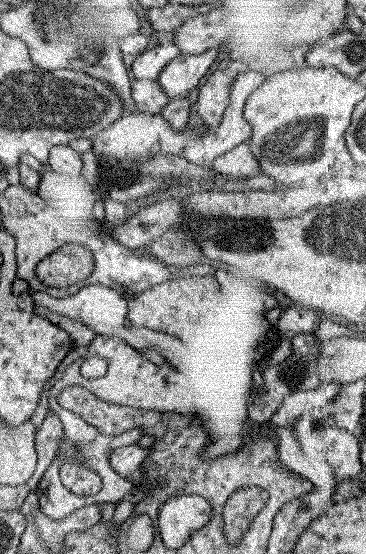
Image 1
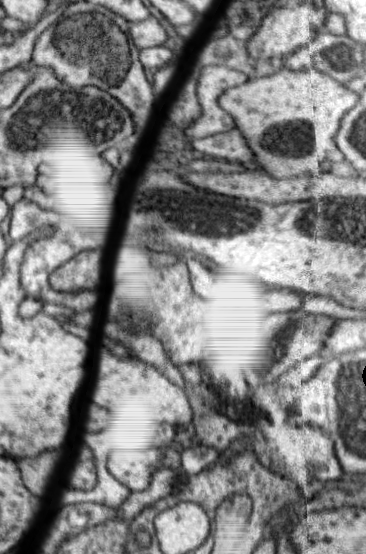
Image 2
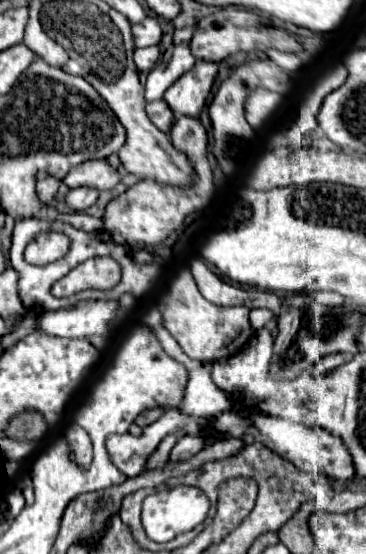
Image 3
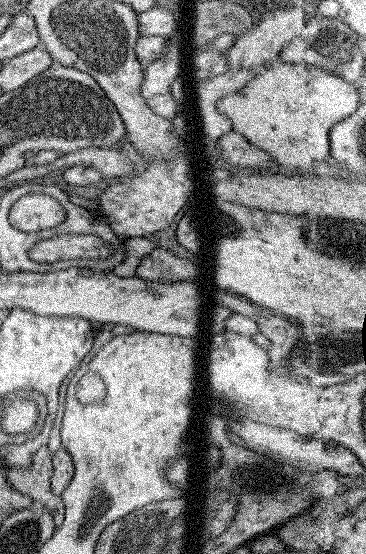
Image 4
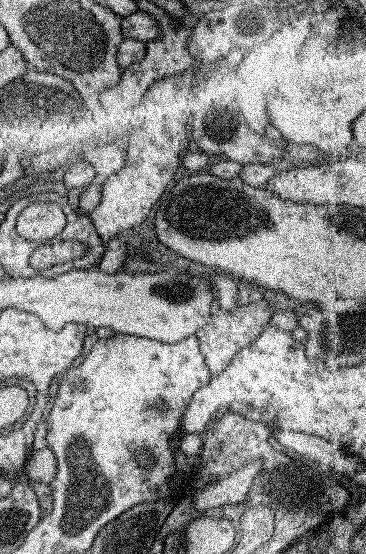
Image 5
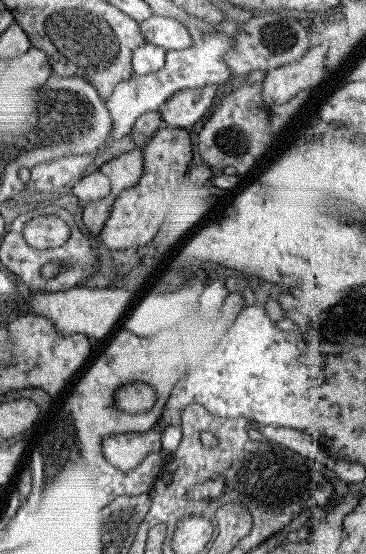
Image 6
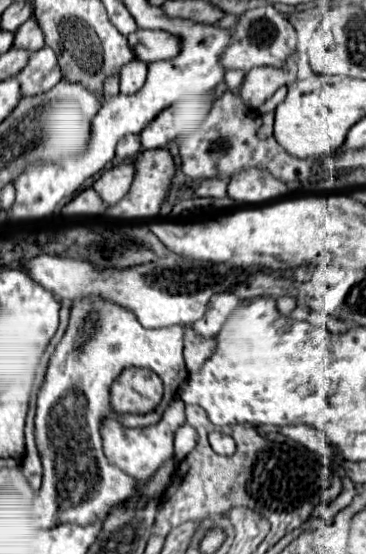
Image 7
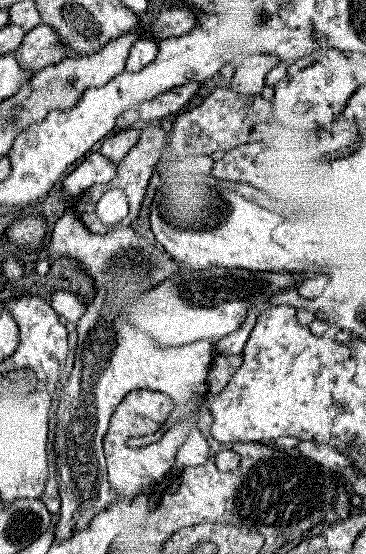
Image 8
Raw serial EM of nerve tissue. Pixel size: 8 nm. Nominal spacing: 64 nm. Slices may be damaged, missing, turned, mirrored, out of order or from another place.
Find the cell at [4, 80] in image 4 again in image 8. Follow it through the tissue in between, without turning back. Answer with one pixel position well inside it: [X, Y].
[42, 47]

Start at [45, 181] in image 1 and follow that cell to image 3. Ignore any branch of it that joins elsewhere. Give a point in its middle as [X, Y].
[81, 199]

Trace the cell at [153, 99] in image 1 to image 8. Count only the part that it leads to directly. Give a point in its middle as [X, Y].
[128, 119]

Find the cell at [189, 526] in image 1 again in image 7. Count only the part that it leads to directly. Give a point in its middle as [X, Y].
[212, 542]

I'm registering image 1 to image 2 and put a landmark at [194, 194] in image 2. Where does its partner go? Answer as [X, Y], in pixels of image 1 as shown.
[213, 214]

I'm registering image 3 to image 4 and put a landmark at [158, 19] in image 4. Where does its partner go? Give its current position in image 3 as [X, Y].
[154, 29]

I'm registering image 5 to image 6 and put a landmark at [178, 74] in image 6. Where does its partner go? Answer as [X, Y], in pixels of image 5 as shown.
[159, 67]

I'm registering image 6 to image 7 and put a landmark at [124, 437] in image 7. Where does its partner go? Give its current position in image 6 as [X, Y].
[116, 441]

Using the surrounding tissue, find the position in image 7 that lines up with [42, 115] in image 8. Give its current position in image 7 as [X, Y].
[45, 139]

